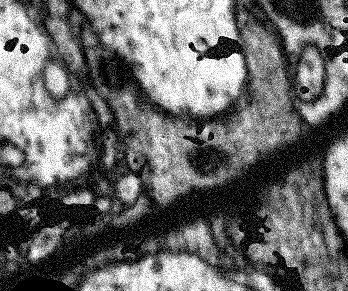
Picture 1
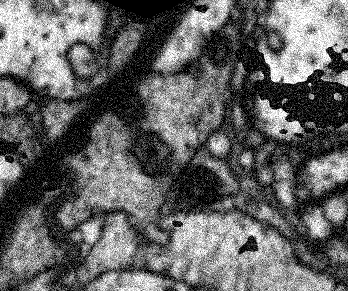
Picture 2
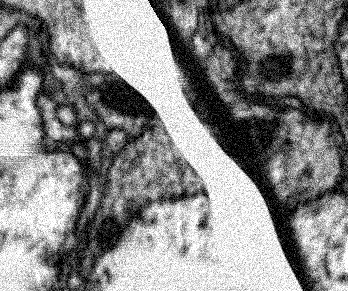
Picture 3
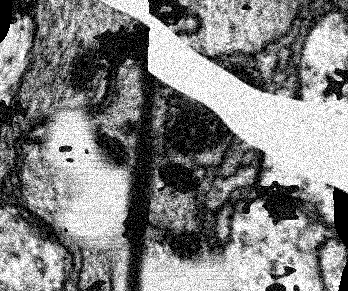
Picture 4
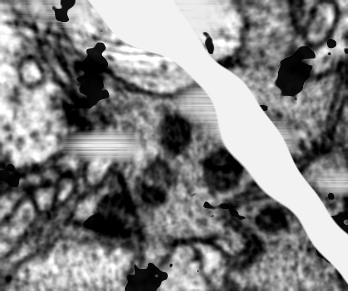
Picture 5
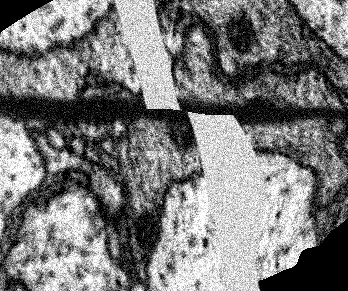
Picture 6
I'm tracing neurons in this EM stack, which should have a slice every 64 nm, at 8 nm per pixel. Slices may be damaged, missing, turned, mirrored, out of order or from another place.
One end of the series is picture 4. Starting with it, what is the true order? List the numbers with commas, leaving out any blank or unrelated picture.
4, 6, 3, 2, 5, 1

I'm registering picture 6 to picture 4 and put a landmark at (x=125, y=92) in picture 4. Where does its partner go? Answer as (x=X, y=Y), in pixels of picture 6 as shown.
(x=203, y=75)

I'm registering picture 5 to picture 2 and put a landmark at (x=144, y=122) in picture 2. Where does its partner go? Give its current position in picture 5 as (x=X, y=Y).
(x=163, y=149)

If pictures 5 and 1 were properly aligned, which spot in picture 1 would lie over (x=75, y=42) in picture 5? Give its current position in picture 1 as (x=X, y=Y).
(x=103, y=37)

